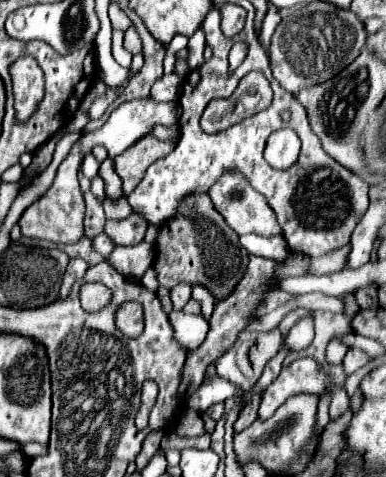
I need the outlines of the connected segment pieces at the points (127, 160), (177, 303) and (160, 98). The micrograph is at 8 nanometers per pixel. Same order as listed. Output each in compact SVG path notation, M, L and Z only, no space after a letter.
M144 136L138 142L134 142L128 150L124 150L120 156L116 156L114 168L116 174L122 178L122 190L132 192L144 178L148 167L158 158L170 154L174 146L174 140L158 140L154 136Z
M186 282L174 286L174 288L170 290L170 298L172 298L172 302L174 302L174 310L182 310L184 304L190 300L190 286L188 286Z
M164 74L150 89L150 96L156 102L171 102L179 98L183 80L176 74Z

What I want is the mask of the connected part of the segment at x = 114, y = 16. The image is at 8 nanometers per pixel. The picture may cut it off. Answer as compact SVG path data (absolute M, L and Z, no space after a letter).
M110 2L110 10L108 10L108 14L110 14L110 22L112 22L112 28L114 30L122 30L122 32L126 32L128 28L130 28L130 18L114 4L114 2Z

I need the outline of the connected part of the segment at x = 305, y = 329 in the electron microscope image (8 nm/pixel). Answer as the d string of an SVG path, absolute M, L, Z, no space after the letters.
M302 318L286 336L286 350L290 352L300 352L304 350L314 338L314 326L312 326L312 318Z

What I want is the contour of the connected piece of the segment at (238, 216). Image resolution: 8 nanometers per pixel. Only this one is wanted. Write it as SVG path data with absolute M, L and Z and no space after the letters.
M224 174L212 188L210 198L216 206L216 210L224 216L224 220L232 226L236 234L258 234L264 238L270 236L282 236L282 226L278 224L278 218L274 210L268 206L266 198L256 192L240 174Z

